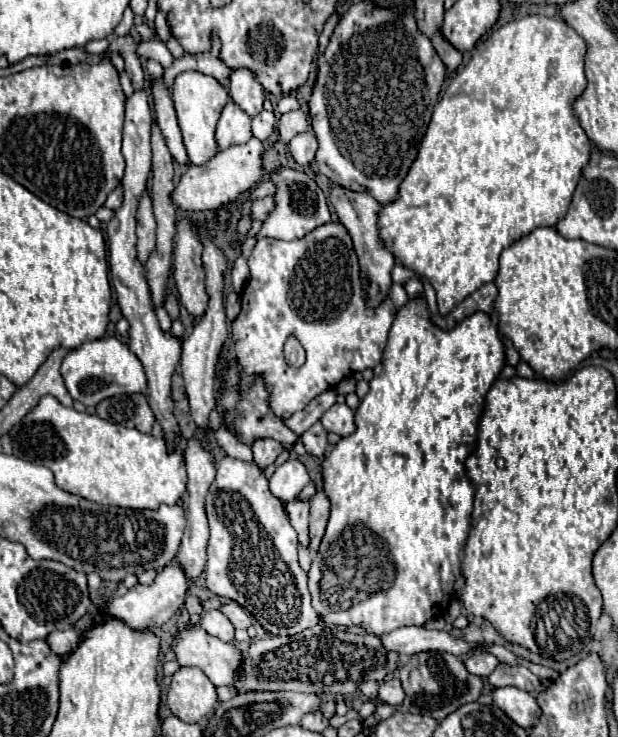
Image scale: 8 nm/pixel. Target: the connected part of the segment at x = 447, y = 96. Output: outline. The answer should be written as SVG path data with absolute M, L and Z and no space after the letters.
M524 16L518 20L512 20L504 24L502 28L494 30L486 40L480 40L470 62L462 70L462 74L454 76L454 80L448 84L444 96L436 102L432 120L428 124L428 130L422 138L418 156L414 164L410 166L410 172L404 176L400 188L398 188L398 198L392 200L390 204L384 204L378 212L378 234L380 242L386 246L388 252L406 268L414 270L422 278L426 278L434 290L436 290L436 300L438 300L438 312L440 316L446 316L460 304L468 294L478 290L482 284L492 282L498 272L498 256L504 248L514 244L518 238L526 236L534 228L540 226L556 226L558 220L566 214L572 194L576 190L576 184L580 180L582 168L588 164L590 158L590 140L586 132L582 132L582 126L578 124L578 118L574 114L574 100L584 92L586 88L586 76L584 76L584 54L586 54L586 44L584 40L570 28L566 26L560 18L546 18L546 16Z

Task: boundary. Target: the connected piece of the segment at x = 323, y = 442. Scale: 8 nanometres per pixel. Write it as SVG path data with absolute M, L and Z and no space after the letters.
M316 422L314 426L310 426L302 436L300 436L304 448L308 454L322 458L326 454L328 448L328 440L326 440L326 430L322 428L320 422Z

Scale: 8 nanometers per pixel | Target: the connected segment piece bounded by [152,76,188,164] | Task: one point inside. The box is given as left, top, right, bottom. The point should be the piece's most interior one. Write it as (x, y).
(162, 103)

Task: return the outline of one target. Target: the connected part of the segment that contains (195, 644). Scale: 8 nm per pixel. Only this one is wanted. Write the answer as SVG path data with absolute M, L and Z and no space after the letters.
M186 622L186 626L172 636L172 640L174 640L172 652L176 654L176 662L180 666L198 666L210 678L210 682L214 686L234 688L236 672L238 672L238 666L240 666L240 660L242 660L242 654L238 652L238 648L234 644L226 644L226 642L210 636L198 624L190 624L190 622Z

